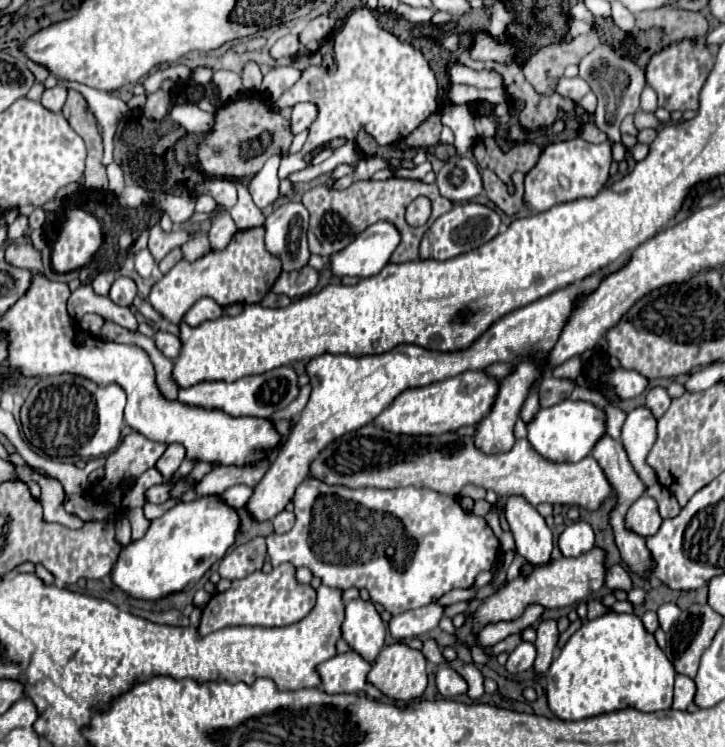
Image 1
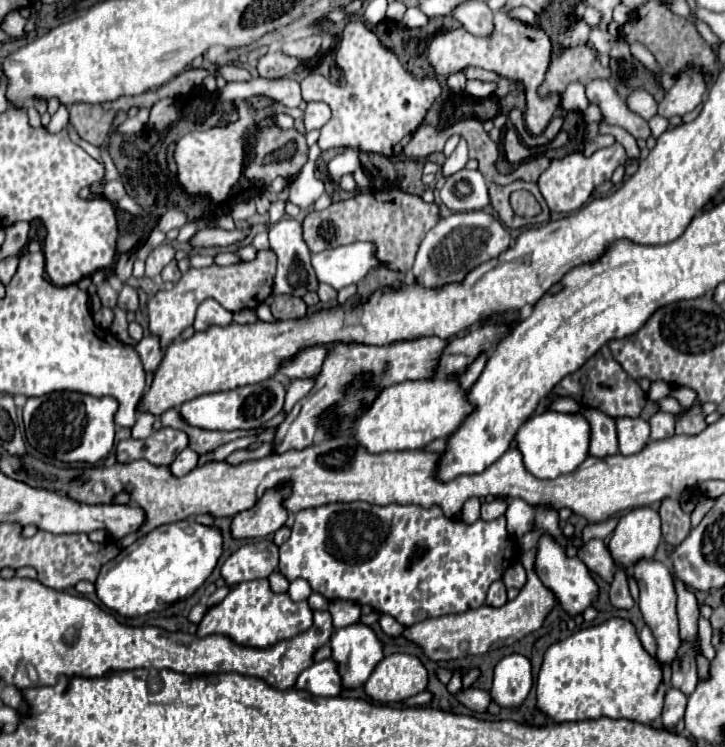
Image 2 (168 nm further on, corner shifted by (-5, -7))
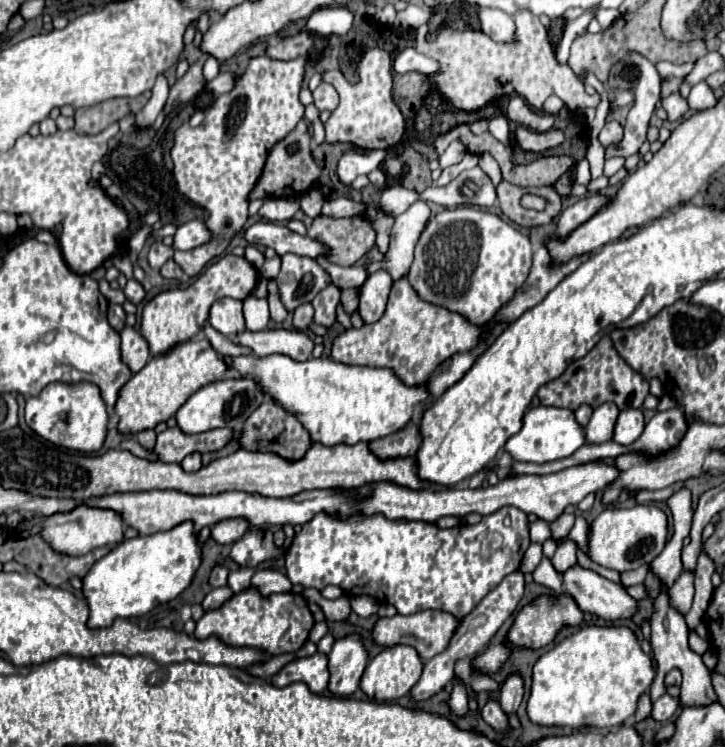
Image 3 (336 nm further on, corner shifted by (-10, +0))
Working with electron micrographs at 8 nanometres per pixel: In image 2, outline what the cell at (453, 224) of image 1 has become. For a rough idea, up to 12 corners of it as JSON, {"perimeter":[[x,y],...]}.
{"perimeter":[[485,211],[439,219],[411,273],[421,287],[463,283],[511,245]]}

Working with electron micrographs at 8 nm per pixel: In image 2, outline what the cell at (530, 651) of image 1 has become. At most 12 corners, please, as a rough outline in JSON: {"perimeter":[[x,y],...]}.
{"perimeter":[[503,657],[491,697],[499,707],[519,707],[531,689],[531,663]]}

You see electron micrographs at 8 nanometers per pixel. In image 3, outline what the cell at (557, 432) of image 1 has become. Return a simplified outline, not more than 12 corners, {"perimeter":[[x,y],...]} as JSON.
{"perimeter":[[530,408],[504,446],[518,462],[572,456],[586,442],[568,408]]}

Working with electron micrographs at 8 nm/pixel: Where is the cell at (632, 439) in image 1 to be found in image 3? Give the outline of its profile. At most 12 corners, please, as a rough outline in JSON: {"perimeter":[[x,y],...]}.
{"perimeter":[[622,410],[612,440],[630,446],[644,432],[642,410]]}

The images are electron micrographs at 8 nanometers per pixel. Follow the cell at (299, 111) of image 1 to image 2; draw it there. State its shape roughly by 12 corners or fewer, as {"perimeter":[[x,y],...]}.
{"perimeter":[[327,103],[305,107],[305,129],[321,129],[331,119]]}

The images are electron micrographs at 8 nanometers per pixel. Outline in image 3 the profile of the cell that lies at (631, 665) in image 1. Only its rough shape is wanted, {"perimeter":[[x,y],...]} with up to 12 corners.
{"perimeter":[[584,626],[534,664],[528,716],[610,730],[656,666],[628,626]]}

